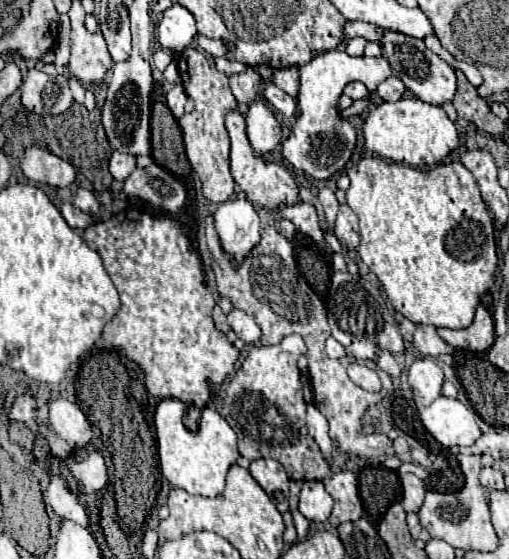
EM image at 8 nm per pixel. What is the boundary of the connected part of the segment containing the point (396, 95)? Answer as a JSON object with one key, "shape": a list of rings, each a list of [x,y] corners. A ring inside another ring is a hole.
{"shape":[[[390,75],[376,89],[376,95],[382,97],[384,101],[398,101],[398,99],[404,97],[404,93],[406,93],[406,87],[404,87],[404,83],[396,75]]]}

